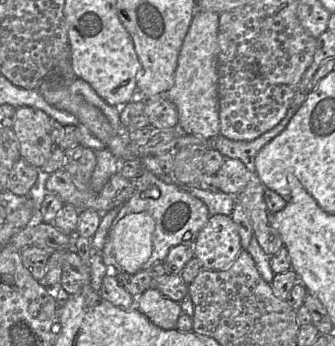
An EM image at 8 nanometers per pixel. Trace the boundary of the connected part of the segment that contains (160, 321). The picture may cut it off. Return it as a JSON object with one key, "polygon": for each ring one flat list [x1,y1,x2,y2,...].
{"polygon":[[148,288,136,299,135,307,154,325,164,330,176,329,178,317,182,313,180,303,153,288]]}

